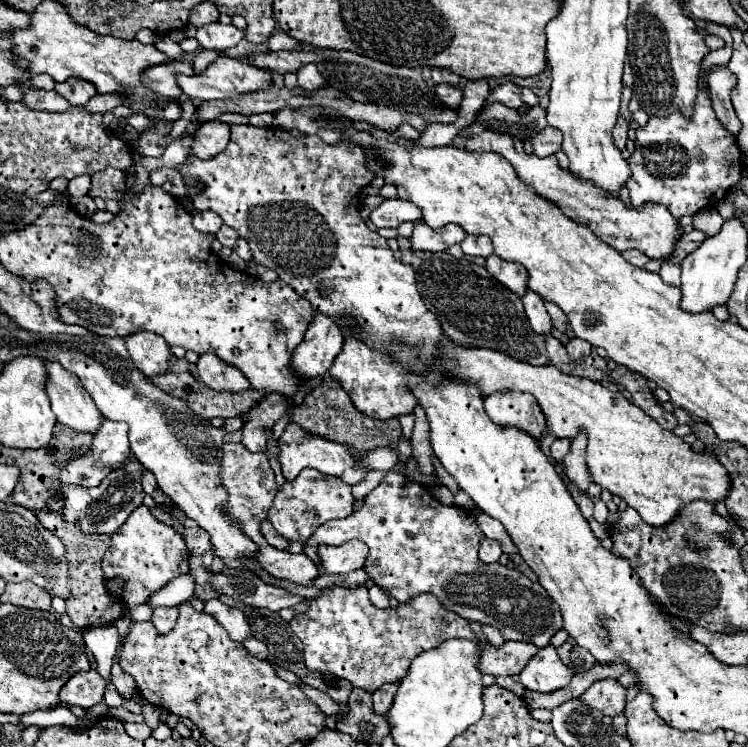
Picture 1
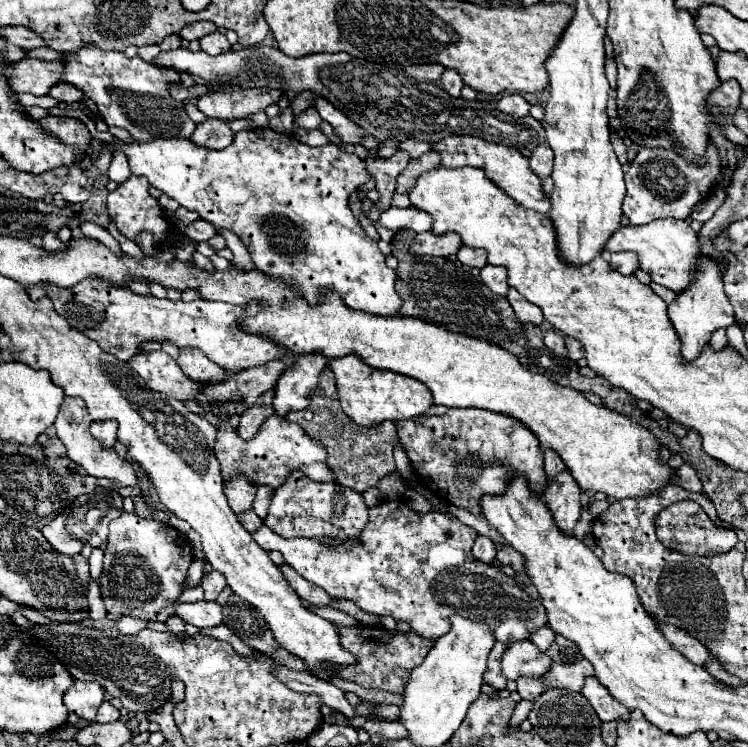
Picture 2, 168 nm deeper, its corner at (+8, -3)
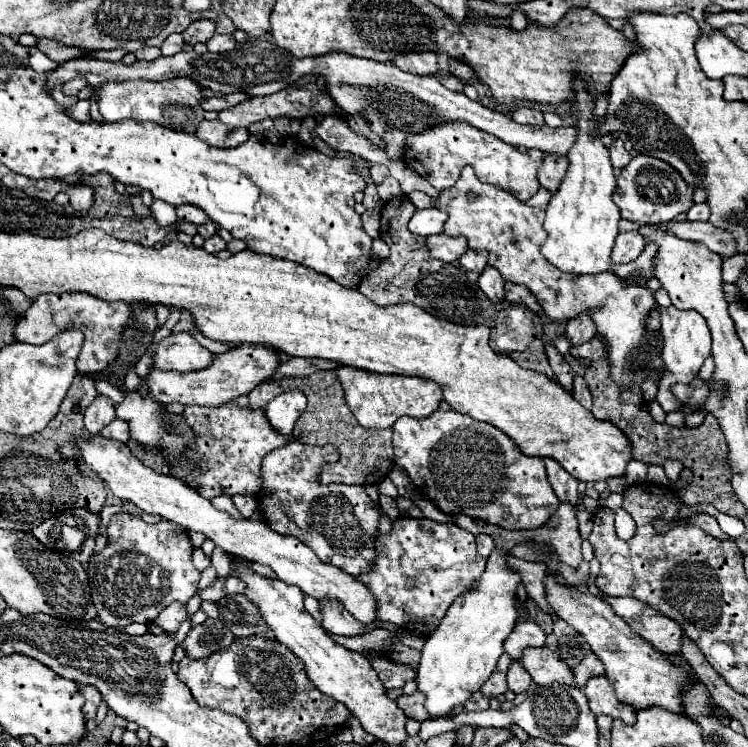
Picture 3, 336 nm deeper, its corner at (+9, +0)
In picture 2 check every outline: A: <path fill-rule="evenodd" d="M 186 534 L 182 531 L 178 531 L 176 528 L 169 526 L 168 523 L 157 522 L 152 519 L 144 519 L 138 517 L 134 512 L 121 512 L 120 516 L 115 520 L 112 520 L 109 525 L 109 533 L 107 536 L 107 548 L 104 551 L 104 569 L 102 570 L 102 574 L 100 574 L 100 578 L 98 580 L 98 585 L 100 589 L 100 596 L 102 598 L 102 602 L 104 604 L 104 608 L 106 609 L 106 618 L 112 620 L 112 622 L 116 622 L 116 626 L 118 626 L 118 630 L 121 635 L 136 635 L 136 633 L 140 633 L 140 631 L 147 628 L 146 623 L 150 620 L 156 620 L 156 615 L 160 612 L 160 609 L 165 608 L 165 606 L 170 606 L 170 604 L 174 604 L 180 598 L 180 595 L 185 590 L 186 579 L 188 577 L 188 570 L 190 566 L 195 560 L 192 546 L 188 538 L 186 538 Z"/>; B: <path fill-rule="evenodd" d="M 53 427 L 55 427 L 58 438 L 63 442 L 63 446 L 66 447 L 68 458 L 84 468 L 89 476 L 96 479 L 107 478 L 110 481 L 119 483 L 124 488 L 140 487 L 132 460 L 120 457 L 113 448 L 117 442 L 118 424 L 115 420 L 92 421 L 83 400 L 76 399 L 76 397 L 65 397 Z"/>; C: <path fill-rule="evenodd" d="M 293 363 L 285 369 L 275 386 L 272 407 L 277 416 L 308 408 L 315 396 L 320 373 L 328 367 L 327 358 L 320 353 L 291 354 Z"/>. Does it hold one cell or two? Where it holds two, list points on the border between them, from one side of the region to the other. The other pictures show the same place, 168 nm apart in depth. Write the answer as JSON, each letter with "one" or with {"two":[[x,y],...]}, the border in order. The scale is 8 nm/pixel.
{"A":{"two":[[146,622],[139,618],[123,616],[116,623]]},"B":{"two":[[93,421],[88,426],[89,432],[105,447],[112,447]]},"C":"one"}

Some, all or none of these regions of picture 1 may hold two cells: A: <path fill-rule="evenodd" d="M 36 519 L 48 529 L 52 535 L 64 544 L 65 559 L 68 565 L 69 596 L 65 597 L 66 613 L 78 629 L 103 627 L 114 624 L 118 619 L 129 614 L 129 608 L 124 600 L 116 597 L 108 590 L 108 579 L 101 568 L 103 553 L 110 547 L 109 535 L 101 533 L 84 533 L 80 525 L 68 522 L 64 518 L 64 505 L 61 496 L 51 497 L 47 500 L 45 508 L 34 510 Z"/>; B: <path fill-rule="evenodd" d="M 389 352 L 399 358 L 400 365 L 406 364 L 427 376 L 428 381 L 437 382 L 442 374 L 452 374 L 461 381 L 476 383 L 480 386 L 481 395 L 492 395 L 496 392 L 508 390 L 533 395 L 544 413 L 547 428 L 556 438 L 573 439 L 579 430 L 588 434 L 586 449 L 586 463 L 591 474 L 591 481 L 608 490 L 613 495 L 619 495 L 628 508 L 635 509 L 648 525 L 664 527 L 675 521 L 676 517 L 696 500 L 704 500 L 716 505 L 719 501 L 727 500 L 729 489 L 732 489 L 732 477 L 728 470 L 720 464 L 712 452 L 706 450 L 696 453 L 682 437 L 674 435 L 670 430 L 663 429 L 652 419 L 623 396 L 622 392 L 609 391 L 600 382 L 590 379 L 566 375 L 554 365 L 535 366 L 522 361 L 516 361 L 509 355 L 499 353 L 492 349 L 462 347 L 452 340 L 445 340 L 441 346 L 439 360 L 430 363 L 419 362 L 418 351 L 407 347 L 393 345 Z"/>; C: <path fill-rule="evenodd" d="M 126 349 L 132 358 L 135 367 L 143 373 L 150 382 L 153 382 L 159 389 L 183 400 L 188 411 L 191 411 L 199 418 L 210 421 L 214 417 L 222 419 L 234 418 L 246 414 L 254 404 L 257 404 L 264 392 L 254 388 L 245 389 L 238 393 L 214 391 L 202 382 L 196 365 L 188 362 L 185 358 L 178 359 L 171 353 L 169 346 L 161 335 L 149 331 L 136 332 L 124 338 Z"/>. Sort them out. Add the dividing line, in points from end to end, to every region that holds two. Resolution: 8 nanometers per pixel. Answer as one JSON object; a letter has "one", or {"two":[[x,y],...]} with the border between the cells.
{"A":"one","B":"one","C":{"two":[[171,353],[166,370],[149,378]]}}

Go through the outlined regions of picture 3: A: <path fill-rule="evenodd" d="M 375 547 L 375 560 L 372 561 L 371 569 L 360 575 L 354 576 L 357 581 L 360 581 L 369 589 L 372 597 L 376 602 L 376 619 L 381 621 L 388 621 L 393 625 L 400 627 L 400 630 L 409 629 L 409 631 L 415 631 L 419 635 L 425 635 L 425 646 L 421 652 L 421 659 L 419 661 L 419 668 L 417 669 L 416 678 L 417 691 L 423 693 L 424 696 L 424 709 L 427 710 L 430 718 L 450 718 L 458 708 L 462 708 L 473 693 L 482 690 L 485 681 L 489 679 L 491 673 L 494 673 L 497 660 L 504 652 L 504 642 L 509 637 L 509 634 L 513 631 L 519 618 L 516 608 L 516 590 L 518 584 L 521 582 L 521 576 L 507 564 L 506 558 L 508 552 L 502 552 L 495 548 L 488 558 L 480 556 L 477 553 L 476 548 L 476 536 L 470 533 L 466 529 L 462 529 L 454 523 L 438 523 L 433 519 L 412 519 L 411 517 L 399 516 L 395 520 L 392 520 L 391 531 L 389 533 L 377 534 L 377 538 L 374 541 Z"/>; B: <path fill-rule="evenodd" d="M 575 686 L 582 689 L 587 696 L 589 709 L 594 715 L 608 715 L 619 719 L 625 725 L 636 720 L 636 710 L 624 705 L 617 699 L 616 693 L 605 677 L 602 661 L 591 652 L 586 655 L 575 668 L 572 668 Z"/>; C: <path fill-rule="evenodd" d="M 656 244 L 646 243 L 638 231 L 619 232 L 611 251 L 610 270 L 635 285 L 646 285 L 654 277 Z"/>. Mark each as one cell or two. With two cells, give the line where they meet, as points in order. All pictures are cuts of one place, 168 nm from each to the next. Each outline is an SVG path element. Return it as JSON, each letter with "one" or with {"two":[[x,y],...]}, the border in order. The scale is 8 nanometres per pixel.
{"A":{"two":[[487,558],[485,567],[474,585],[446,609],[436,627],[426,636]]},"B":{"two":[[603,674],[592,676],[584,684],[583,689]]},"C":{"two":[[646,243],[642,252],[633,260],[612,265]]}}

